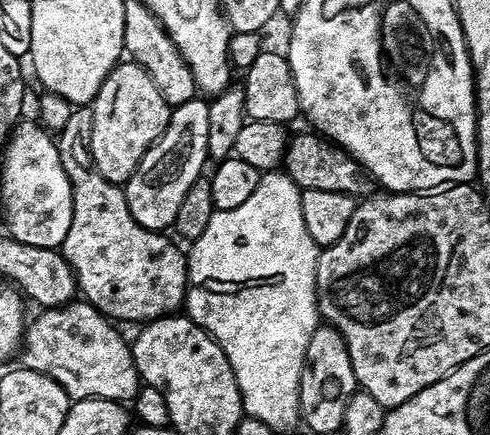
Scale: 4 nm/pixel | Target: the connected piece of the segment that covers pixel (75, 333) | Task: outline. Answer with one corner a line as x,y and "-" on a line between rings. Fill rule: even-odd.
73,302
63,304
61,308
46,308
39,313
36,321
27,325
22,345
23,367
38,370
54,382
62,386
72,400
89,400
102,398
103,400
118,400
121,402
135,401
140,393
142,381
138,370
134,366
132,345
119,332
117,325
109,317
103,316
93,304
87,302

